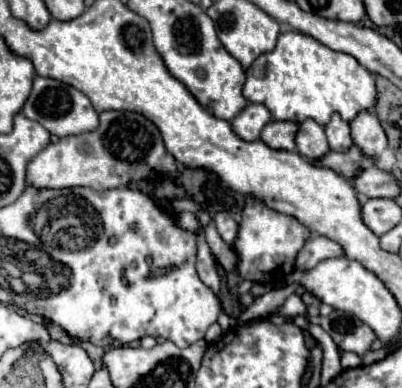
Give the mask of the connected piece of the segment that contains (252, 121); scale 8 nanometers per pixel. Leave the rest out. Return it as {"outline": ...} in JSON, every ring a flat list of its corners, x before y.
{"outline":[[247,104,247,108,237,118,231,120,231,128,239,138,253,142,259,138,261,130,269,122,271,122,271,112,263,104]]}

